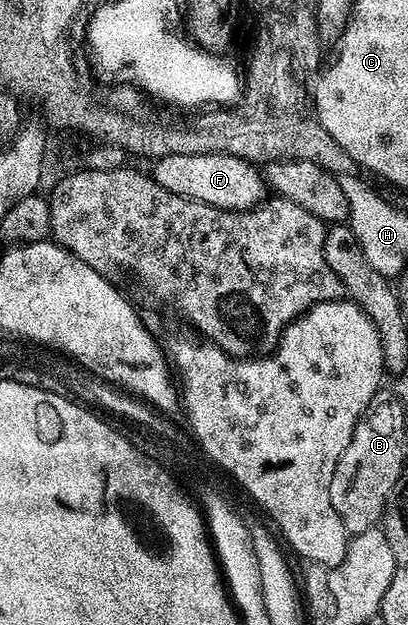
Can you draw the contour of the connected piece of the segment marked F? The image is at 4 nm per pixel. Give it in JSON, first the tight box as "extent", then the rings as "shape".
{"extent":[152,153,268,210],"shape":[[[216,153],[200,155],[165,155],[153,163],[152,177],[160,188],[168,188],[181,198],[203,202],[221,210],[254,208],[267,197],[268,183],[263,171],[236,155]]]}

